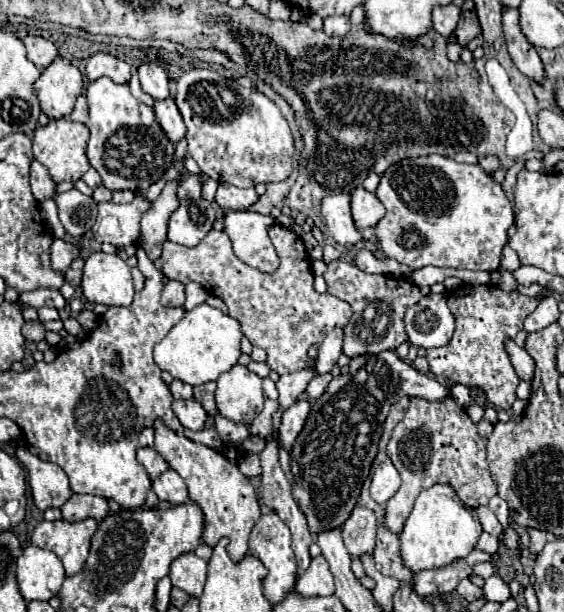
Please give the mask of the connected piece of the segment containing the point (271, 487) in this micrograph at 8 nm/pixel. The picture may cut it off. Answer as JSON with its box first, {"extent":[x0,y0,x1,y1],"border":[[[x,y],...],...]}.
{"extent":[258,439,314,573],"border":[[[268,439],[266,441],[266,447],[262,449],[260,453],[260,463],[262,463],[262,481],[260,481],[260,487],[258,487],[258,497],[262,499],[262,503],[266,507],[270,507],[292,531],[292,549],[296,553],[296,561],[298,561],[298,573],[304,573],[304,569],[308,569],[310,565],[310,555],[308,555],[308,547],[310,543],[314,541],[314,535],[310,533],[308,529],[308,523],[306,523],[306,515],[300,511],[300,505],[296,503],[294,495],[292,495],[292,485],[290,481],[286,479],[282,467],[280,467],[280,461],[278,461],[278,451],[280,451],[280,441],[278,439]]]}

